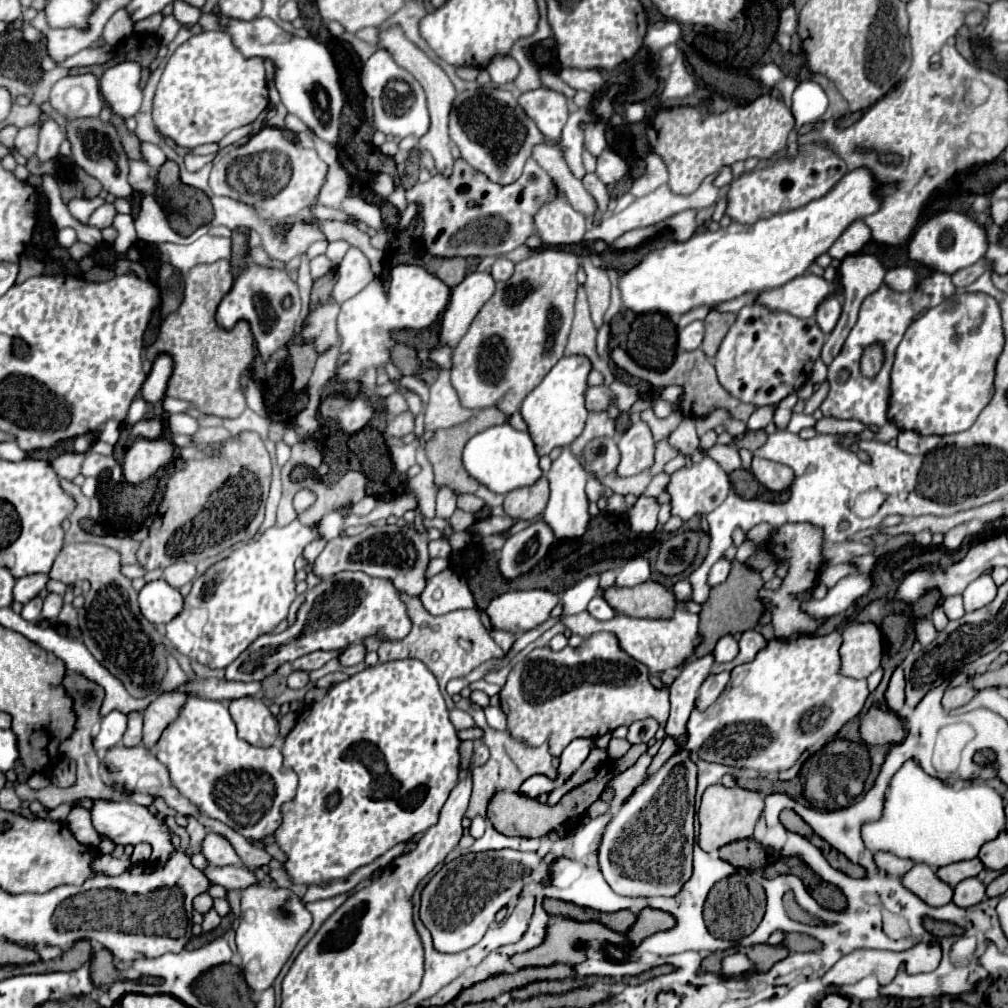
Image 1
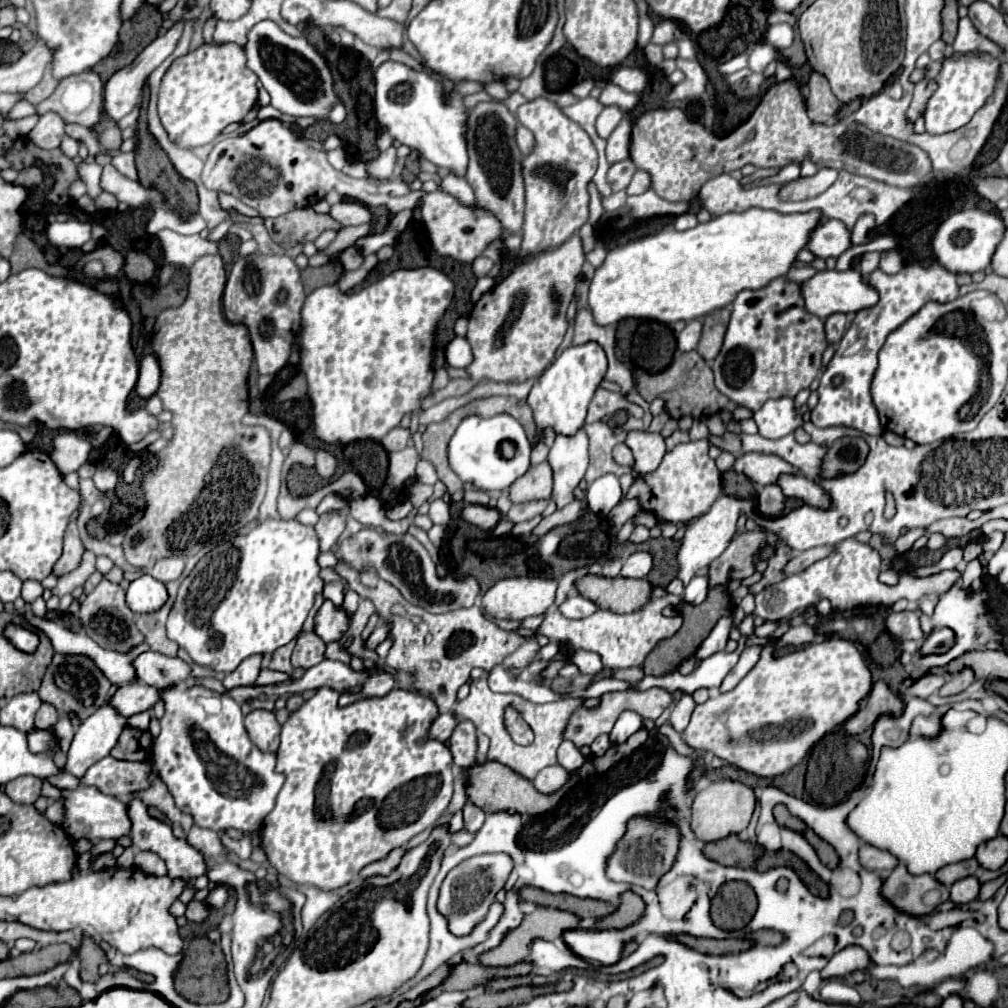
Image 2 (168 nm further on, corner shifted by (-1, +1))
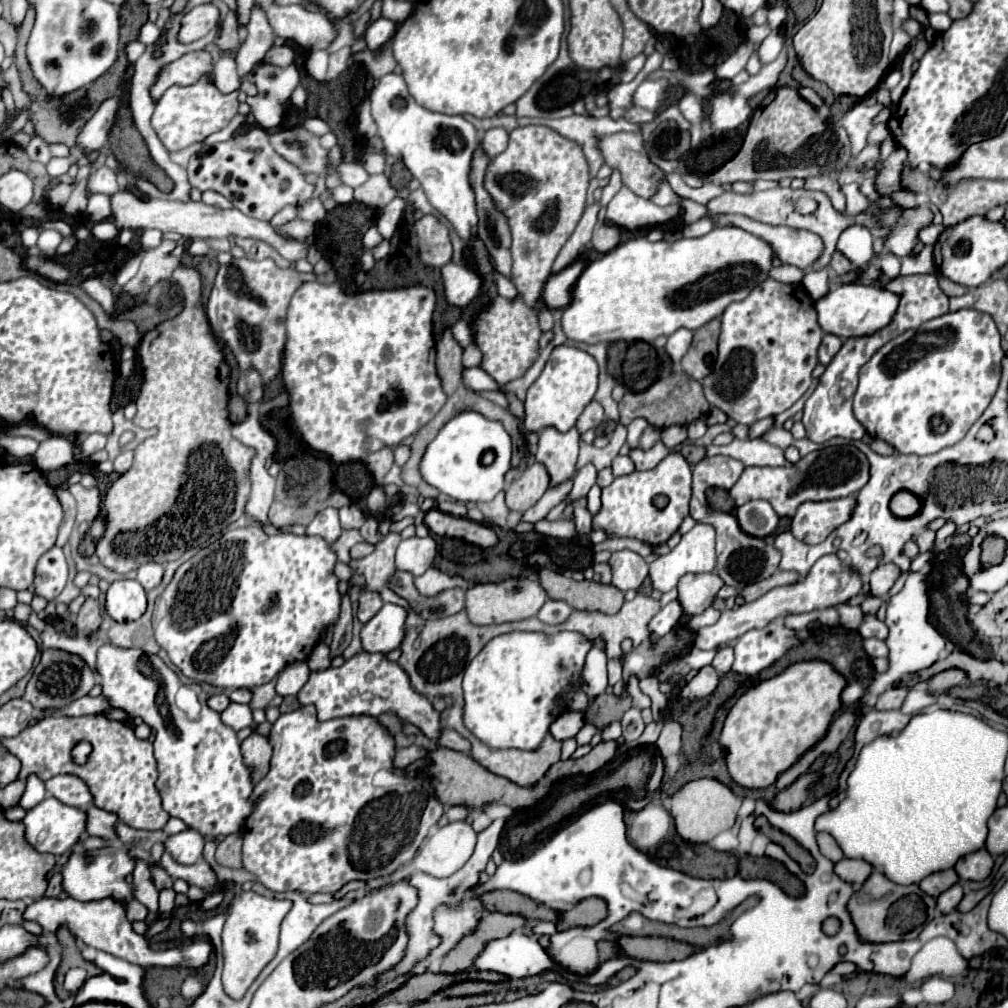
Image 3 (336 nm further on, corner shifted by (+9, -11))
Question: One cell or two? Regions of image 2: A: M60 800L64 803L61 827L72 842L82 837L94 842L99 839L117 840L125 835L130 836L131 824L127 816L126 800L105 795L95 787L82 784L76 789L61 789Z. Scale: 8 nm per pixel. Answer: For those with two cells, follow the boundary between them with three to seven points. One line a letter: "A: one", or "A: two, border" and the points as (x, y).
A: one

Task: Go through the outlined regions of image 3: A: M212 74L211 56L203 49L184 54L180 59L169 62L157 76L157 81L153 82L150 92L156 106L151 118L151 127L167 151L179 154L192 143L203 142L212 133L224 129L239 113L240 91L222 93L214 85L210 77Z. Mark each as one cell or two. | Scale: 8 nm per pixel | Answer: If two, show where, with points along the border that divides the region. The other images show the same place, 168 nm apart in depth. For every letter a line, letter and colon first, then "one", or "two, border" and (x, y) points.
A: two, border (210, 75), (205, 74), (191, 84), (173, 84), (156, 102)

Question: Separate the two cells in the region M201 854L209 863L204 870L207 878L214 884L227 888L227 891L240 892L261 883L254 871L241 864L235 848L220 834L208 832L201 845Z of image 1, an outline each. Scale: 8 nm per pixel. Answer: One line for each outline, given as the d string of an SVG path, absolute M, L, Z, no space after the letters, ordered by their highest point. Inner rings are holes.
M208 832L203 840L201 854L207 858L210 866L222 867L241 864L241 858L231 843L225 837L214 834L214 832Z
M242 864L222 867L209 865L204 871L211 882L227 888L227 891L235 890L240 892L245 888L257 886L261 883L257 880L254 871L249 870Z

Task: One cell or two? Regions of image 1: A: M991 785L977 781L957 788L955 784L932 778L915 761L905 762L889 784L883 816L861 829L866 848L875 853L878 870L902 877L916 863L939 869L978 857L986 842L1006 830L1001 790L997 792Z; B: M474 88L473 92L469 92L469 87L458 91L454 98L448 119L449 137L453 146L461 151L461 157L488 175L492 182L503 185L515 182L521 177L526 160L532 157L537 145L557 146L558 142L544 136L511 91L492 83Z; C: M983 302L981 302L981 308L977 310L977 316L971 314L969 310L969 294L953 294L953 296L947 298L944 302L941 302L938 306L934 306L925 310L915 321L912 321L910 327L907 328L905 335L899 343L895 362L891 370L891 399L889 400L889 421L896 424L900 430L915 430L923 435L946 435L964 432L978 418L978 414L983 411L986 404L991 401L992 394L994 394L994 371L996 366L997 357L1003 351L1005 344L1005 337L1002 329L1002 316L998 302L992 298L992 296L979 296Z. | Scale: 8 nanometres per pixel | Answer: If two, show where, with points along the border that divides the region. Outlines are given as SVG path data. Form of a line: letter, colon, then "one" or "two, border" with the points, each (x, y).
A: two, border (874, 852), (880, 850), (888, 851), (899, 857), (912, 859), (916, 862)
B: one
C: one

